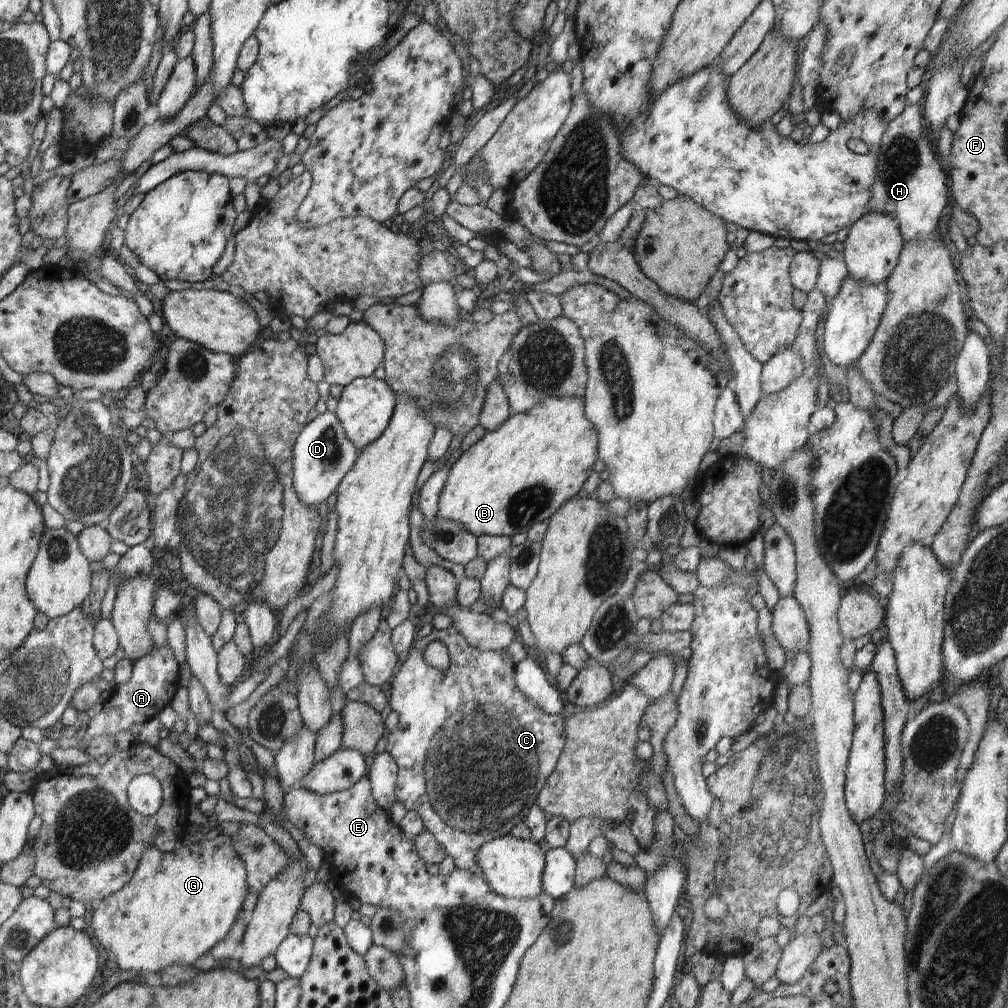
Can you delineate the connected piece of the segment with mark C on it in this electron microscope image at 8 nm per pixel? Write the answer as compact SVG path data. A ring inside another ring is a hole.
M452 624L447 629L434 629L428 636L415 640L412 648L408 651L406 660L396 670L390 694L390 708L398 713L399 722L397 727L388 734L386 751L396 761L397 779L395 800L400 801L408 811L417 812L422 819L426 830L447 850L447 855L452 856L455 868L467 870L476 876L482 877L482 871L477 863L477 850L487 842L495 838L510 835L512 828L525 820L529 810L537 804L537 798L546 784L549 776L554 772L560 753L565 745L566 725L563 713L557 715L546 714L529 696L526 696L515 683L515 664L506 649L495 651L473 647L465 636ZM434 641L443 642L449 652L449 665L446 670L434 668L426 662L424 651Z

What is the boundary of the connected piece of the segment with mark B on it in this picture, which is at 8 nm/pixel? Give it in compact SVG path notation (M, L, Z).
M546 396L532 405L526 412L511 413L504 424L498 428L486 432L486 434L468 450L464 451L458 460L452 465L446 484L439 494L439 509L436 517L441 519L458 521L468 532L475 537L487 534L499 537L519 536L519 533L528 532L535 524L547 521L567 500L580 494L588 475L593 471L592 466L598 459L599 436L595 426L586 418L583 398Z

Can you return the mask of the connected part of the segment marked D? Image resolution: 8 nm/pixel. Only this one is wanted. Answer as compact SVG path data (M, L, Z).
M331 411L320 413L306 423L293 448L293 487L300 500L318 506L337 489L346 473L354 466L359 450L348 440L342 423Z

